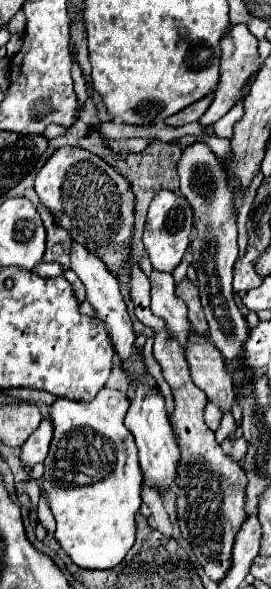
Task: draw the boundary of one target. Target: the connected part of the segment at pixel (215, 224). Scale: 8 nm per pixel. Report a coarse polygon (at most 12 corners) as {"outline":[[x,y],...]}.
{"outline":[[203,141],[177,173],[195,213],[191,265],[209,339],[231,361],[249,325],[231,287],[237,213]]}

